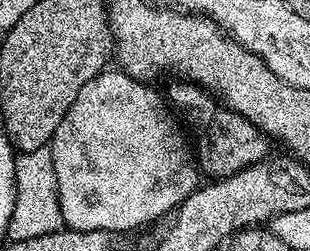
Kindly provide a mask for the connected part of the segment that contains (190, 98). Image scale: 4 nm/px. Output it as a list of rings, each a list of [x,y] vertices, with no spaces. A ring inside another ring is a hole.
[[[172,81],[168,91],[166,90],[166,99],[178,112],[183,126],[190,132],[194,140],[194,155],[198,160],[199,170],[205,176],[208,174],[213,180],[225,179],[269,158],[268,136],[261,133],[250,121],[224,106],[215,95],[211,95],[203,87],[187,81]]]

